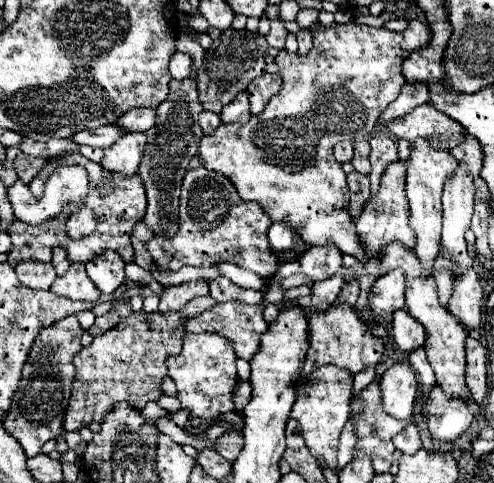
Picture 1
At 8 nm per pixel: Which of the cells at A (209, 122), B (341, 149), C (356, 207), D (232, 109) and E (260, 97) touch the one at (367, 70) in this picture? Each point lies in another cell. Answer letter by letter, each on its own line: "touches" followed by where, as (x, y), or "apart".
A: touches (212, 131)
B: touches (334, 146)
C: touches (347, 198)
D: touches (236, 122)
E: touches (273, 95)

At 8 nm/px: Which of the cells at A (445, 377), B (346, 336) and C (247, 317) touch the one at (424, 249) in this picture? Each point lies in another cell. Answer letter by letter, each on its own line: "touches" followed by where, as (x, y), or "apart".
A: touches (419, 262)
B: apart
C: apart

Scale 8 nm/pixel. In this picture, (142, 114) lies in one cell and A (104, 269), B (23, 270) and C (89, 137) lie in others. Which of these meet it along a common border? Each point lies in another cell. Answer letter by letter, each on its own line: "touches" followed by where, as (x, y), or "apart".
A: apart
B: apart
C: touches (121, 127)

